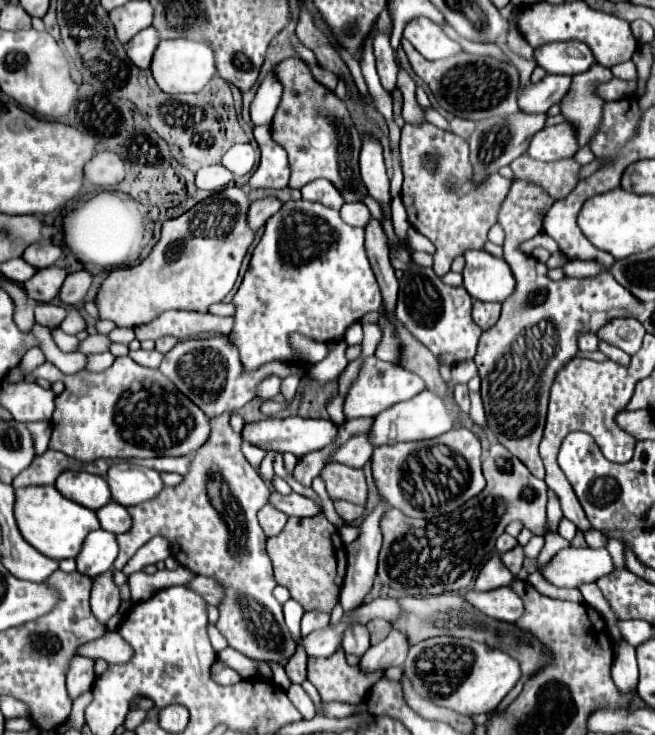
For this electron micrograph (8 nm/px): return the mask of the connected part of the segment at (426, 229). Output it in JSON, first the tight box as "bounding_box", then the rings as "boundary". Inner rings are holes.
{"bounding_box":[401,122,511,276],"boundary":[[[426,122],[421,126],[405,124],[401,130],[401,160],[403,160],[403,190],[401,198],[407,208],[407,218],[413,228],[417,228],[423,236],[427,236],[435,244],[435,264],[433,270],[437,276],[443,276],[451,270],[451,262],[461,256],[463,252],[471,248],[483,248],[487,240],[489,228],[497,222],[499,208],[509,194],[511,180],[495,174],[489,174],[483,182],[473,182],[473,168],[469,162],[469,144],[467,140],[457,140],[455,136],[449,136],[449,132],[443,132],[441,128]],[[429,154],[435,158],[435,168],[427,170],[423,166],[423,156]]]}

